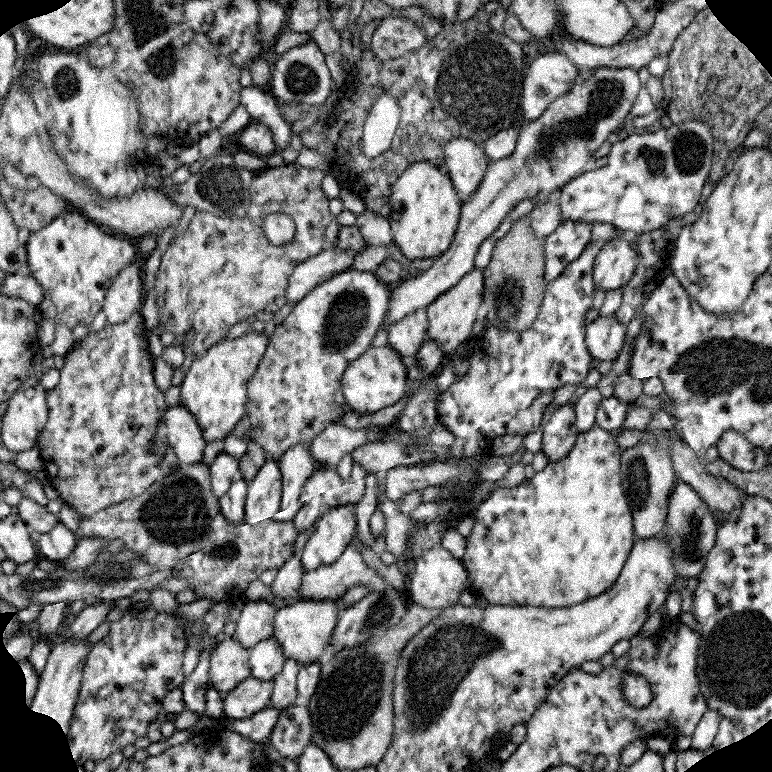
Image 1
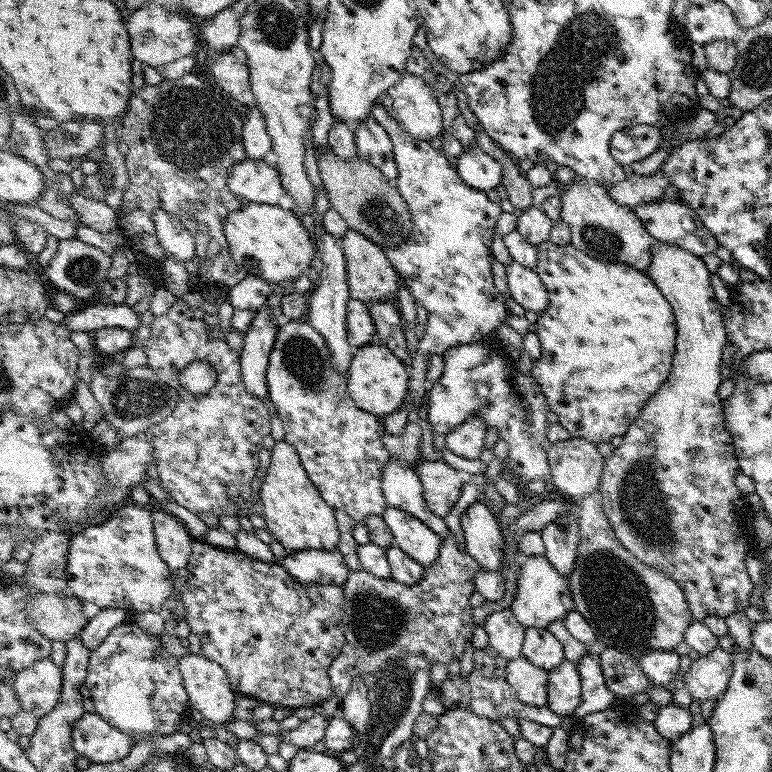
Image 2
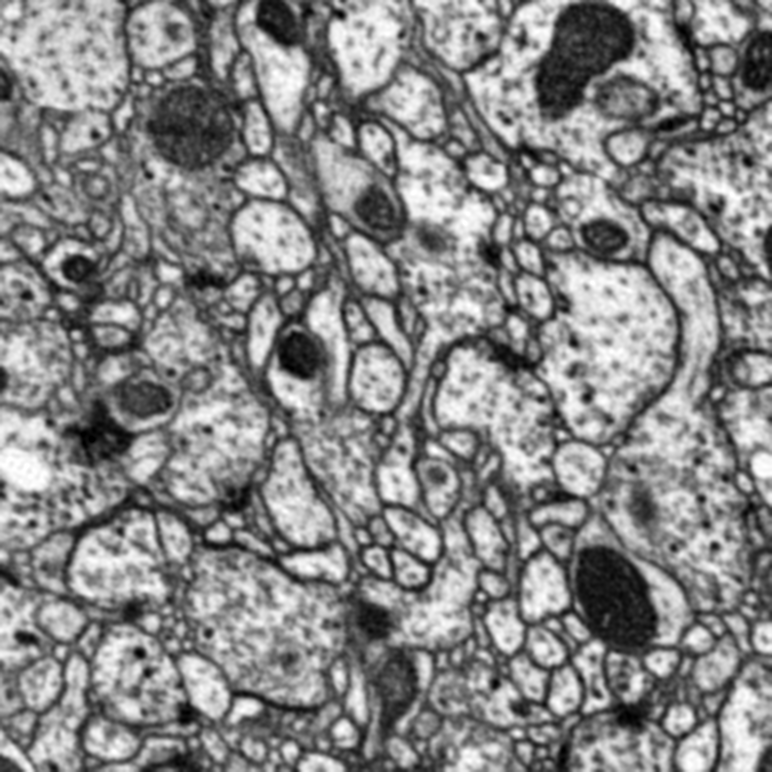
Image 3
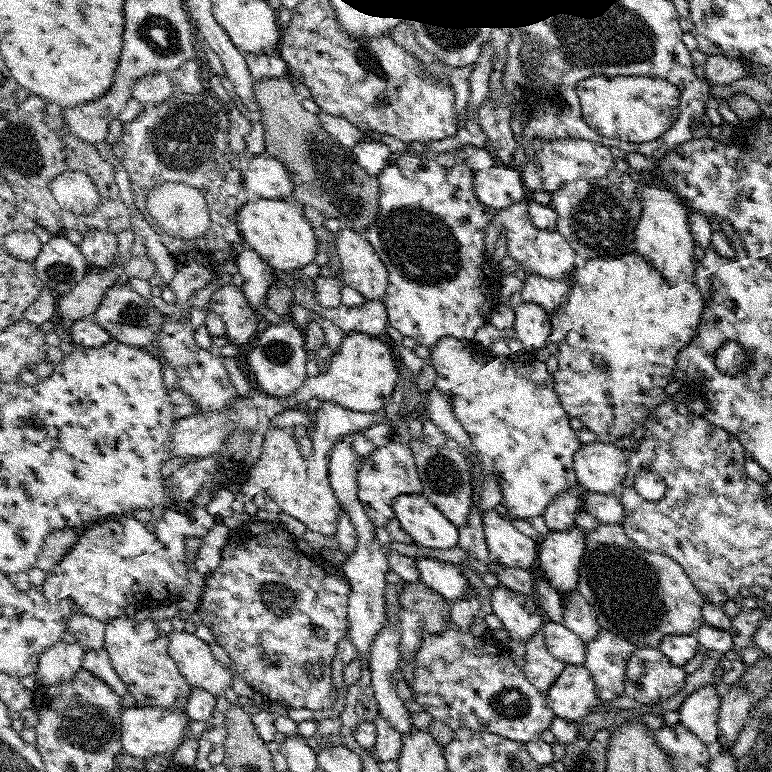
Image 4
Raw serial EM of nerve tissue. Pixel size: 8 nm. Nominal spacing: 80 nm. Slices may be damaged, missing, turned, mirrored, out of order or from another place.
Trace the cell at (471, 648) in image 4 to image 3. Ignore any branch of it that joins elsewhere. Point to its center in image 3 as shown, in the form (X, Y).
(475, 690)

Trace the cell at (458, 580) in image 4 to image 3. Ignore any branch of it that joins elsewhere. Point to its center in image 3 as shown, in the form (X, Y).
(410, 572)

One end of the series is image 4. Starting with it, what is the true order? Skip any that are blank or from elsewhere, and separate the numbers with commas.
4, 3, 2, 1

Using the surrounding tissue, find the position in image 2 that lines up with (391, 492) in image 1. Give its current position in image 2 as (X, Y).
(473, 453)

